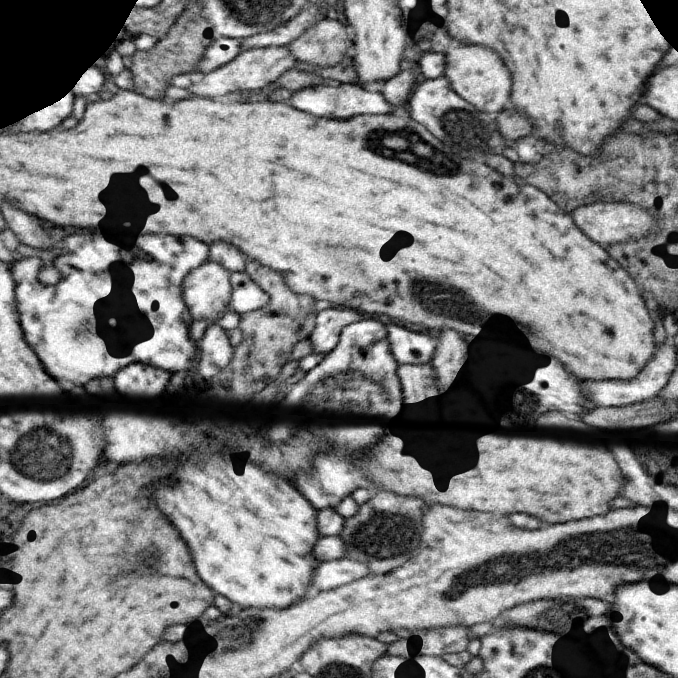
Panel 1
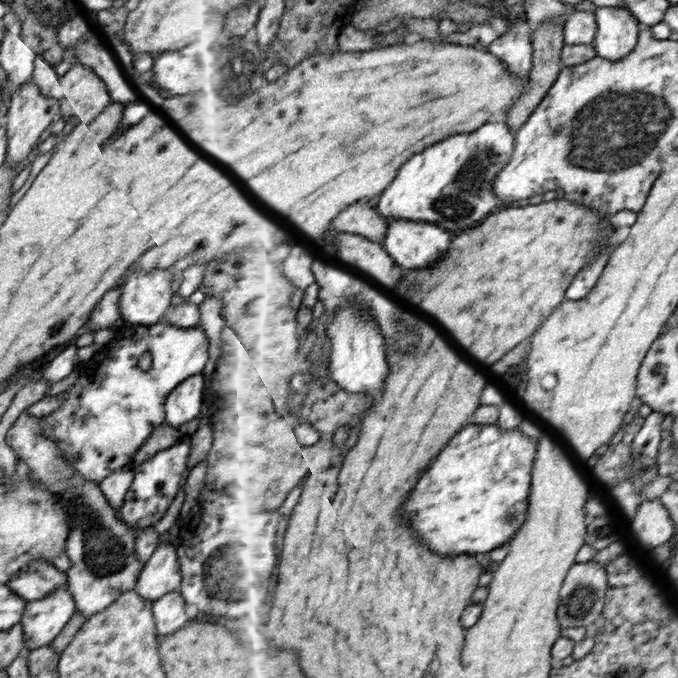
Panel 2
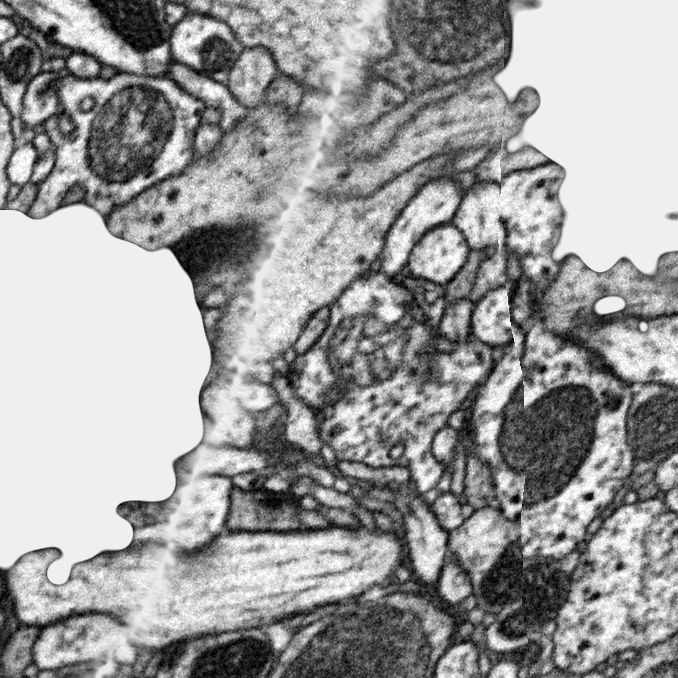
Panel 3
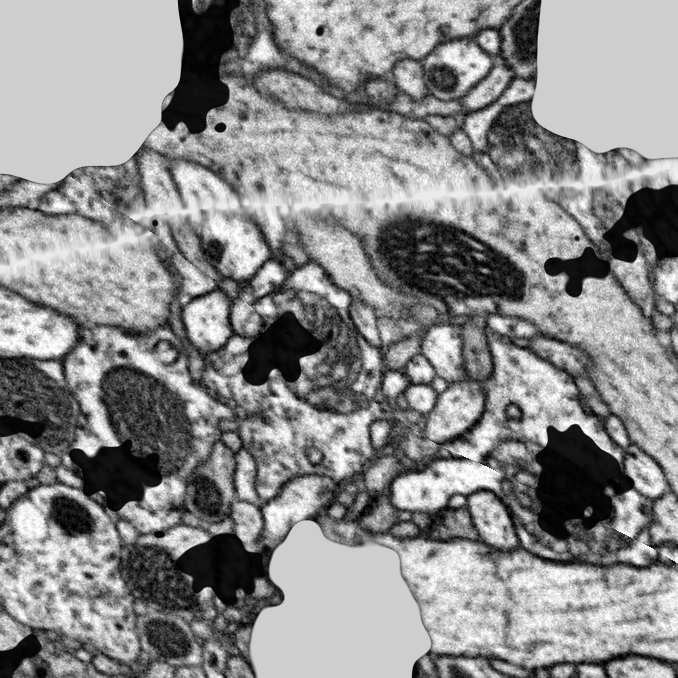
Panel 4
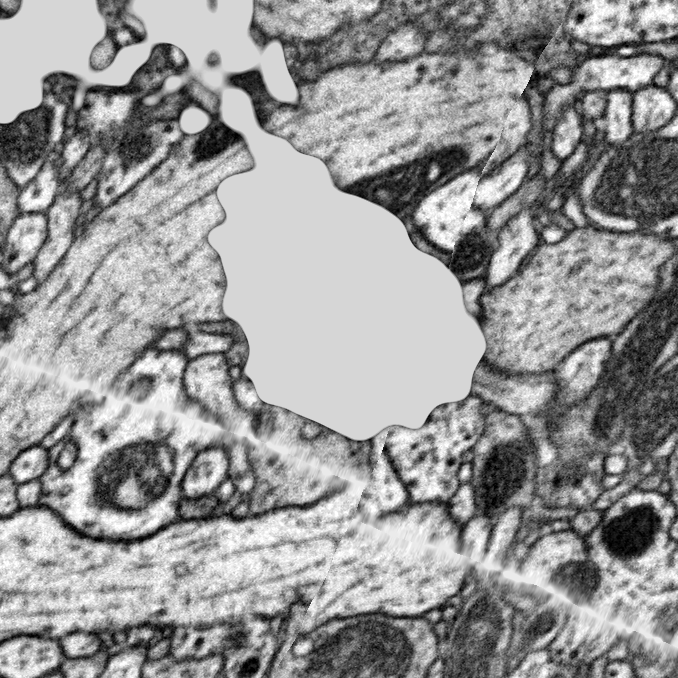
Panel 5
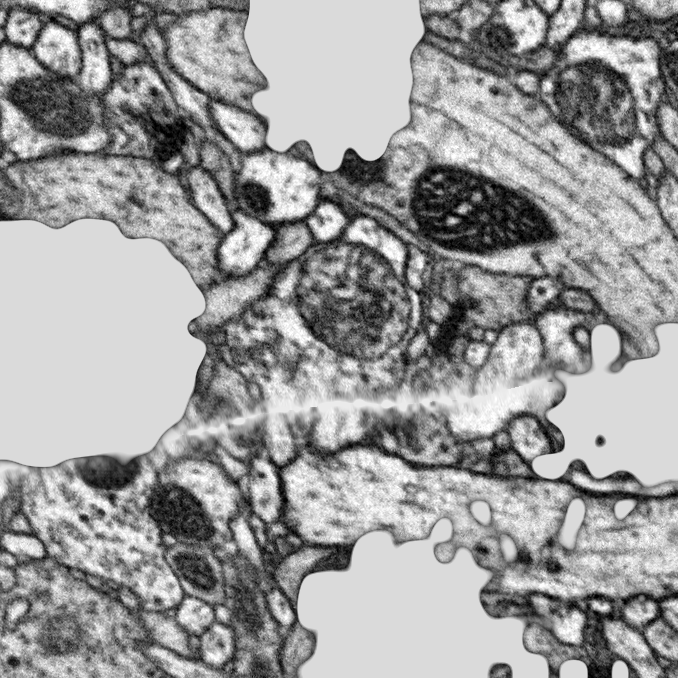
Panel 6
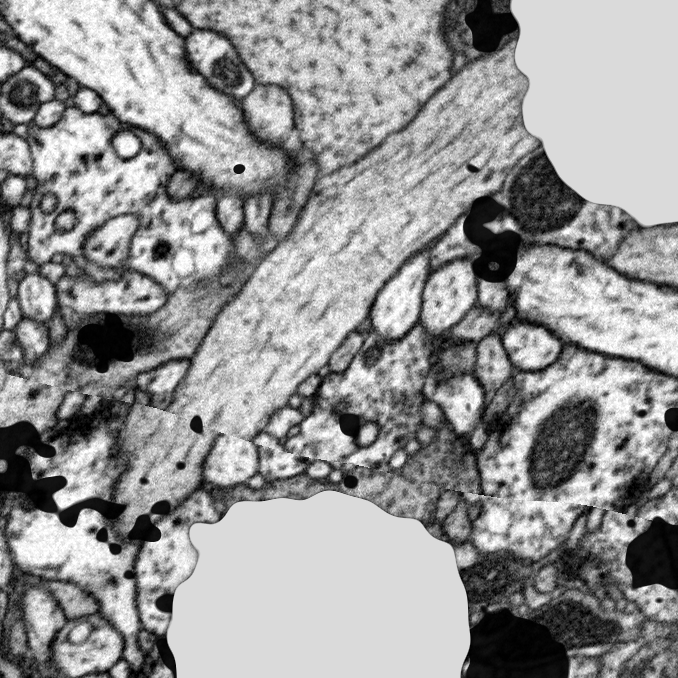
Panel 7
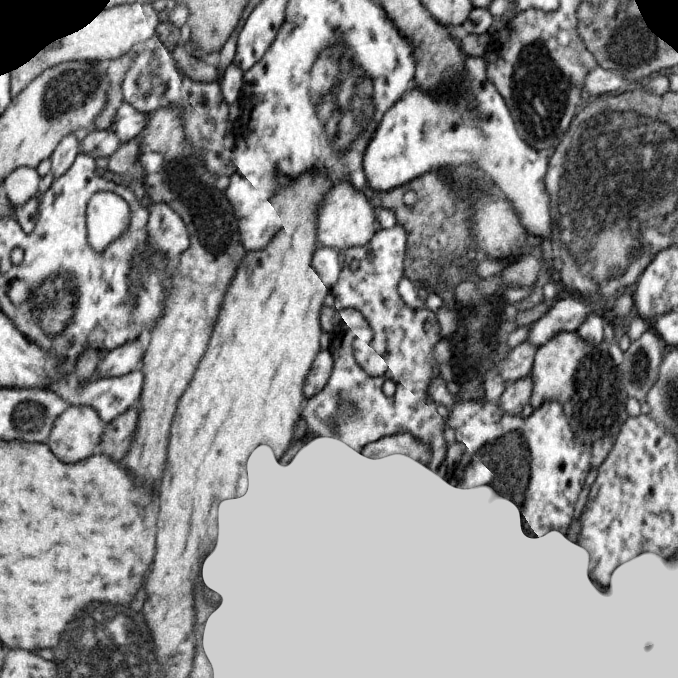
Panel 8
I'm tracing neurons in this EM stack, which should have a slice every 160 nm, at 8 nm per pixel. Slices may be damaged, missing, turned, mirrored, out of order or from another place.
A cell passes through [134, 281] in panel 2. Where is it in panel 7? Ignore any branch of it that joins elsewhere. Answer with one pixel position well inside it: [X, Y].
[234, 458]

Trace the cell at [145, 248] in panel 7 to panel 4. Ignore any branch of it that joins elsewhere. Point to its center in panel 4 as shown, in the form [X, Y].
[547, 142]

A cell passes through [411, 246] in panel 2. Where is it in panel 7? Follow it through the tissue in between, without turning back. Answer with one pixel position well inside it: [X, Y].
[528, 347]

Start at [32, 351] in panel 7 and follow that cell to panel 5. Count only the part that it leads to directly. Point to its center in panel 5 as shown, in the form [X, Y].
[24, 238]

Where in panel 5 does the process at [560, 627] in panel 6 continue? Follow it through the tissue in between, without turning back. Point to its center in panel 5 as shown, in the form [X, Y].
[246, 647]

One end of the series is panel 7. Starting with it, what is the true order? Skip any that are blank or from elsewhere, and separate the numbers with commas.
7, 8, 3, 4, 6, 5, 1, 2

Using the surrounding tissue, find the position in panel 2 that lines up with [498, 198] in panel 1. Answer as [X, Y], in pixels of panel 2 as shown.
[284, 96]

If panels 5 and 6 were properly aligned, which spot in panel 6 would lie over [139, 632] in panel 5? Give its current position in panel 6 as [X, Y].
[597, 591]

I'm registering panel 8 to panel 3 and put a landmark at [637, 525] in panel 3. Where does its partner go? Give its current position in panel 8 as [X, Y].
[593, 539]

